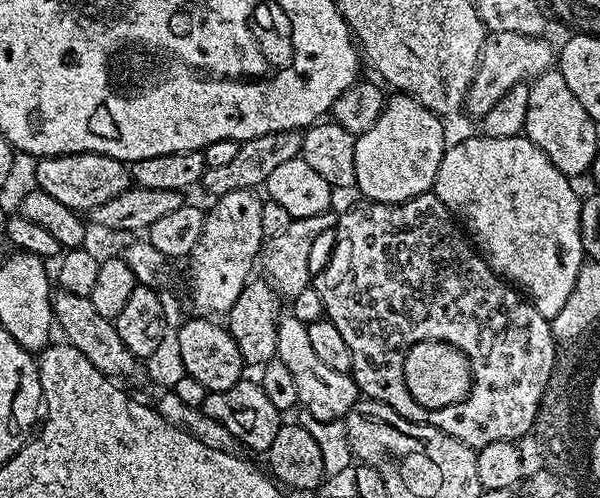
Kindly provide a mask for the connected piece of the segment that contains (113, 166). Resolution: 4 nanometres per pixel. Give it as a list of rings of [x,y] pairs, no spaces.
[[[95,152],[44,156],[35,164],[38,164],[34,168],[37,191],[52,194],[52,198],[64,202],[64,206],[79,214],[89,213],[90,209],[108,202],[108,198],[116,198],[116,194],[120,194],[132,184],[127,165],[123,161]]]

